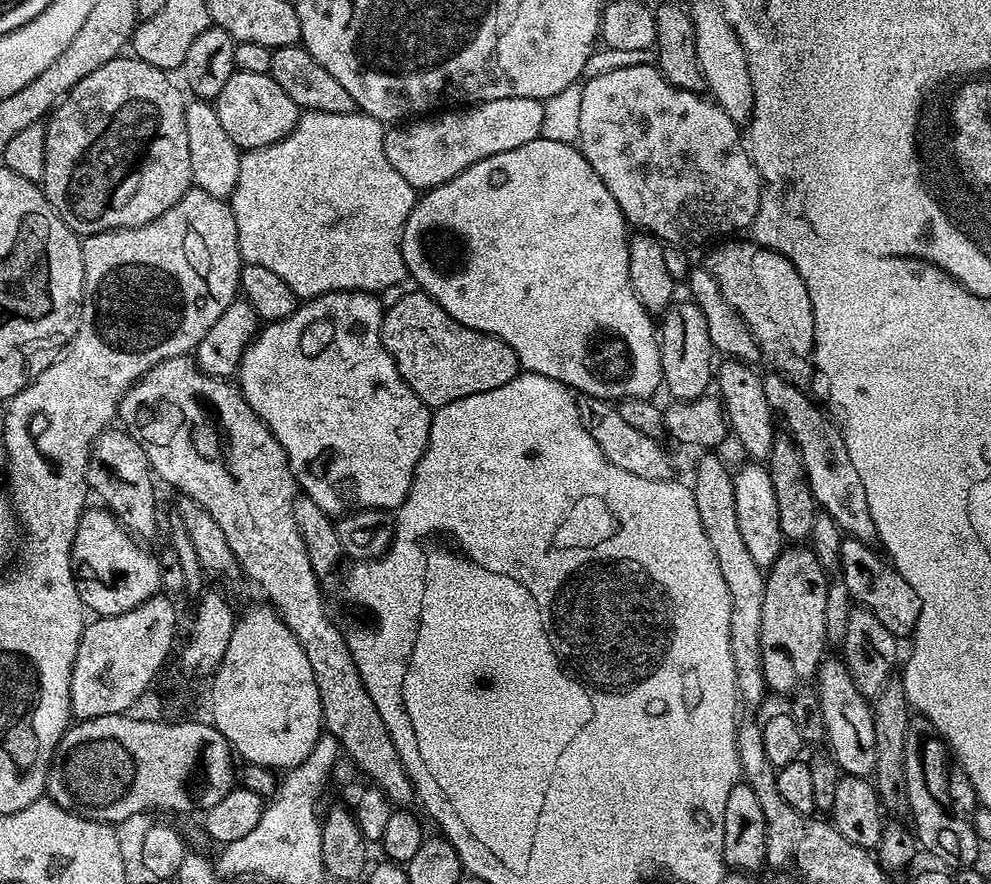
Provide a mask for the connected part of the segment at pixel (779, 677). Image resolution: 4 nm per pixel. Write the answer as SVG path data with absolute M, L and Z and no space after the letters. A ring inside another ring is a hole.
M788 546L767 569L764 585L766 594L762 602L762 630L760 631L760 657L764 671L764 687L769 693L792 694L805 687L815 677L826 652L826 590L830 576L818 562L815 552L808 546Z

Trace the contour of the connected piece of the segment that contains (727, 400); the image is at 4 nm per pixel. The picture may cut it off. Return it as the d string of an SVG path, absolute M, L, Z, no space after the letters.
M727 359L724 363L726 364L721 367L719 365L716 370L716 388L718 384L727 427L749 455L749 459L756 462L767 461L773 448L776 430L772 426L774 413L764 396L762 376L756 374L749 363L736 359Z

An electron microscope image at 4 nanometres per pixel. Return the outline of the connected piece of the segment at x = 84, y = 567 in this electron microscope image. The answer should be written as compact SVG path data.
M104 506L85 507L82 518L78 522L78 534L72 543L72 569L76 575L78 594L82 598L85 609L89 613L101 616L117 616L126 614L150 597L161 591L160 561L155 555L147 552L145 545L120 524L120 520Z

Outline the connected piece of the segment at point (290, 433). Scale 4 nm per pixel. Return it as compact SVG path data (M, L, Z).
M327 292L321 296L313 296L305 299L293 312L281 320L273 320L265 323L248 343L248 349L240 360L238 369L238 387L240 393L246 398L250 410L262 418L262 422L278 438L288 455L288 465L292 467L292 475L296 483L302 489L303 495L314 498L318 506L333 518L339 518L356 508L383 508L395 510L402 501L408 497L408 491L412 488L412 478L416 474L416 467L422 458L424 448L428 444L428 435L432 425L432 412L428 405L423 404L410 390L408 383L398 374L396 359L386 350L386 346L380 337L380 327L384 321L385 305L372 304L373 293L370 292Z

